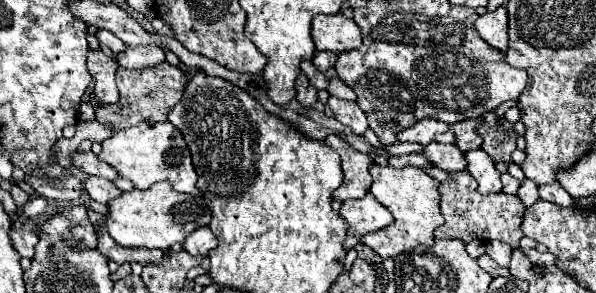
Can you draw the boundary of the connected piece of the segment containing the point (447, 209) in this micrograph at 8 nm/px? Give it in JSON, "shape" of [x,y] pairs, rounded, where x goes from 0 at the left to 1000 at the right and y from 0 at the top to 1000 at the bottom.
{"shape":[[[785,584],[762,590],[758,618],[738,625],[738,659],[742,659],[742,734],[745,734],[745,768],[728,788],[728,809],[735,816],[775,816],[779,829],[789,829],[795,816],[802,823],[826,823],[836,816],[859,850],[869,843],[869,823],[876,809],[872,761],[879,741],[879,693],[872,686],[869,666],[852,666],[852,659],[826,659],[826,666],[805,666],[799,652],[799,618],[785,597]]]}

